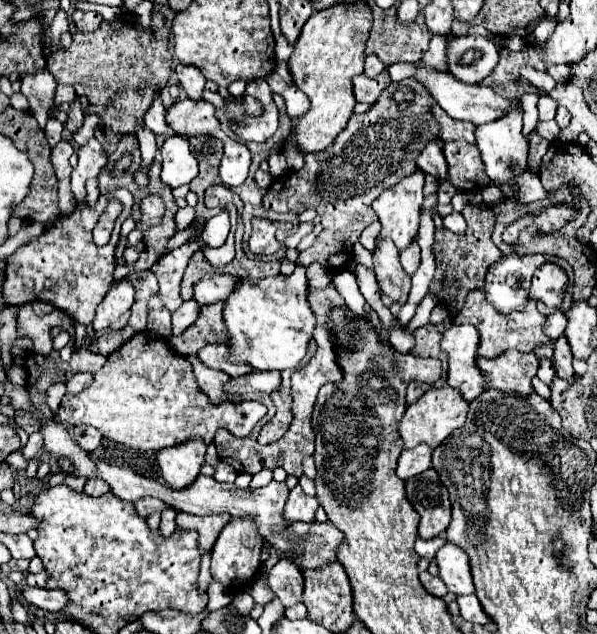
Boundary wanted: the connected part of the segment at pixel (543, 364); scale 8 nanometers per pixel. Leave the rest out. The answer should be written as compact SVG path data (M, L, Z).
M541 360L539 362L539 372L537 372L537 378L545 384L549 384L549 380L553 380L553 376L557 376L555 368L553 368L553 362L551 360Z

